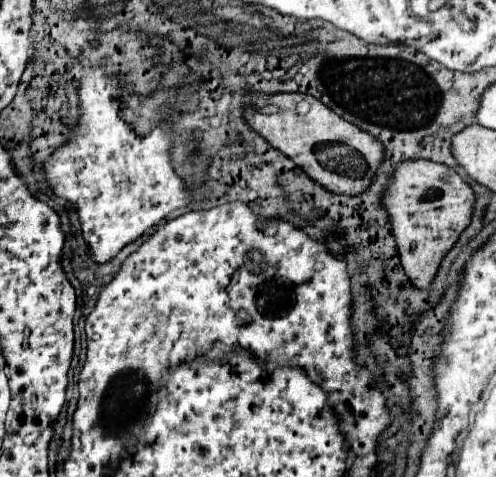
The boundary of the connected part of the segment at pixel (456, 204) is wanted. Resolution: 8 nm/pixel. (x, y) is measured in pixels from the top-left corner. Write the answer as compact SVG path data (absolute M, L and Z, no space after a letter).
M411 160L397 166L391 186L383 196L383 206L389 212L393 236L397 238L401 264L409 282L419 290L429 288L441 260L459 240L461 232L471 224L475 210L473 188L445 164Z

